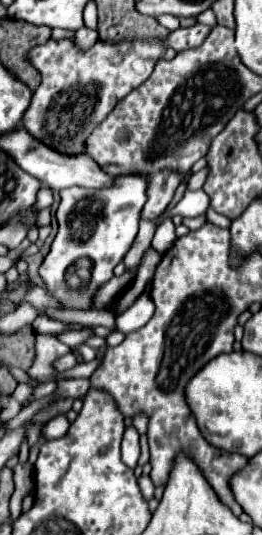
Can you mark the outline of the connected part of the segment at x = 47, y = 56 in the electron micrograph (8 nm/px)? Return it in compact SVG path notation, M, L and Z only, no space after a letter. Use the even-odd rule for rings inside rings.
M197 23L185 29L179 27L163 41L137 39L105 43L99 39L89 51L79 51L73 47L71 39L51 39L45 45L35 47L29 53L29 61L41 71L41 85L33 93L31 107L23 117L23 127L35 139L61 153L83 153L91 131L107 117L119 99L151 75L155 61L163 57L169 47L175 51L199 47L209 31L211 27Z

